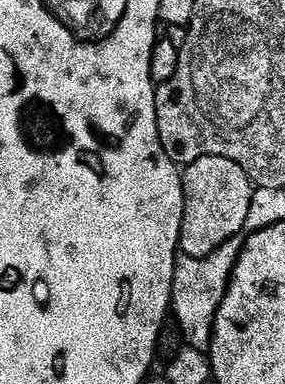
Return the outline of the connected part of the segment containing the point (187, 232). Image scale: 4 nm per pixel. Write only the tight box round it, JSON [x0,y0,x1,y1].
[179,157,254,260]

